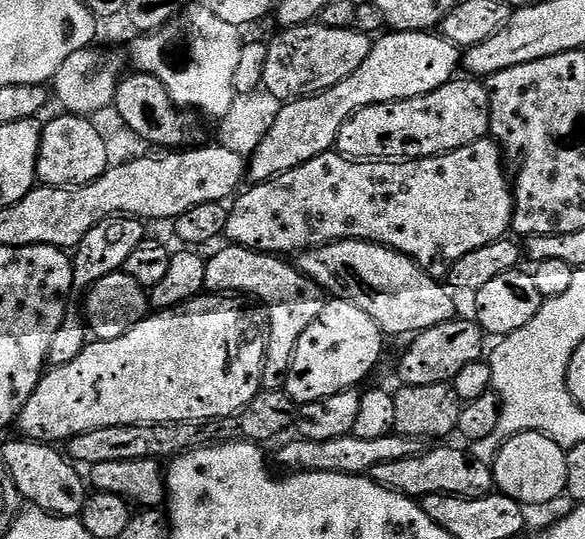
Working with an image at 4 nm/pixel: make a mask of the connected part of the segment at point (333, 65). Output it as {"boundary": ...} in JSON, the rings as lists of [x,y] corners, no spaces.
{"boundary":[[[318,21],[277,32],[268,43],[263,90],[279,101],[301,99],[338,85],[366,60],[373,45],[373,40],[357,29],[330,29]]]}

